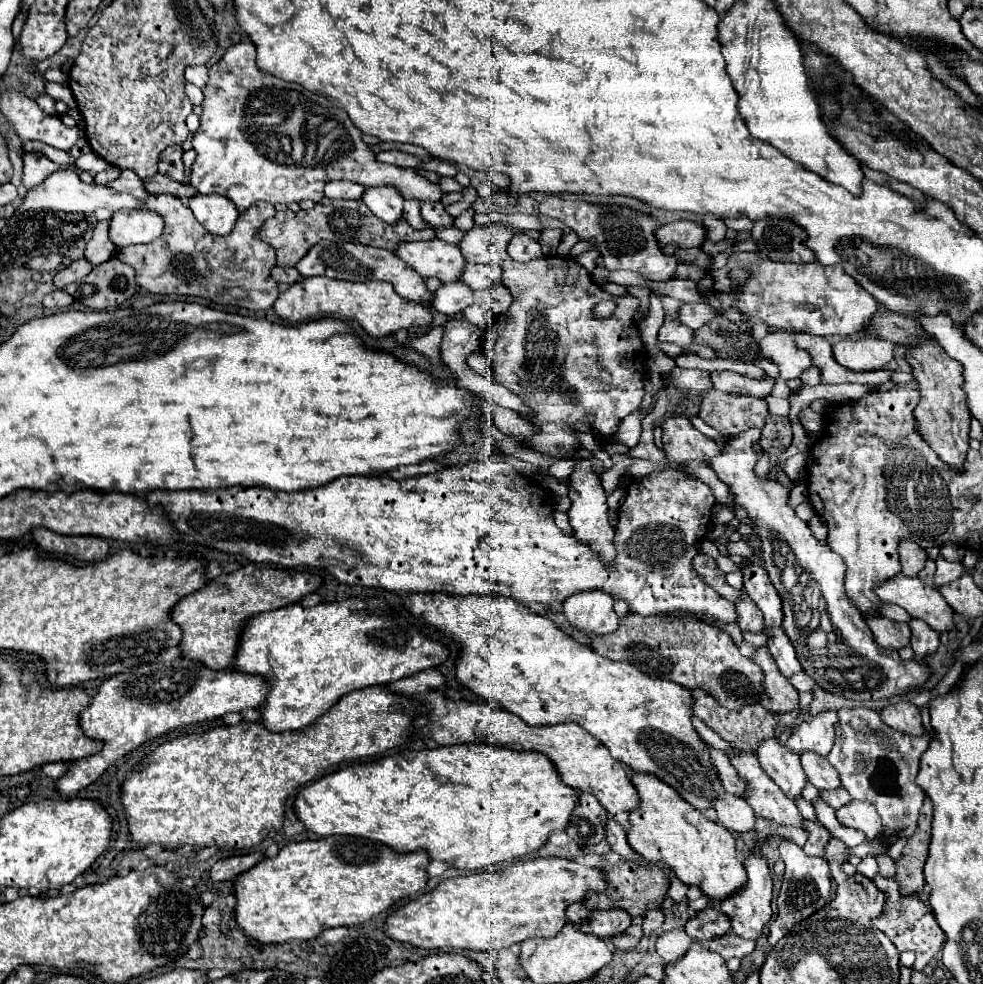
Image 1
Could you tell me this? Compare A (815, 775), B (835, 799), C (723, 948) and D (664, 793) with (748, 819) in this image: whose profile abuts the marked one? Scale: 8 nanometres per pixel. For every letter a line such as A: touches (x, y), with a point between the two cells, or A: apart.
A: apart
B: apart
C: apart
D: touches (725, 826)

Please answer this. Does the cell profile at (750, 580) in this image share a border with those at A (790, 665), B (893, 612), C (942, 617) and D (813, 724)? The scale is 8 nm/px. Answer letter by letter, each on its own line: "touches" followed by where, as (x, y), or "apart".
A: touches (773, 627)
B: apart
C: apart
D: apart

